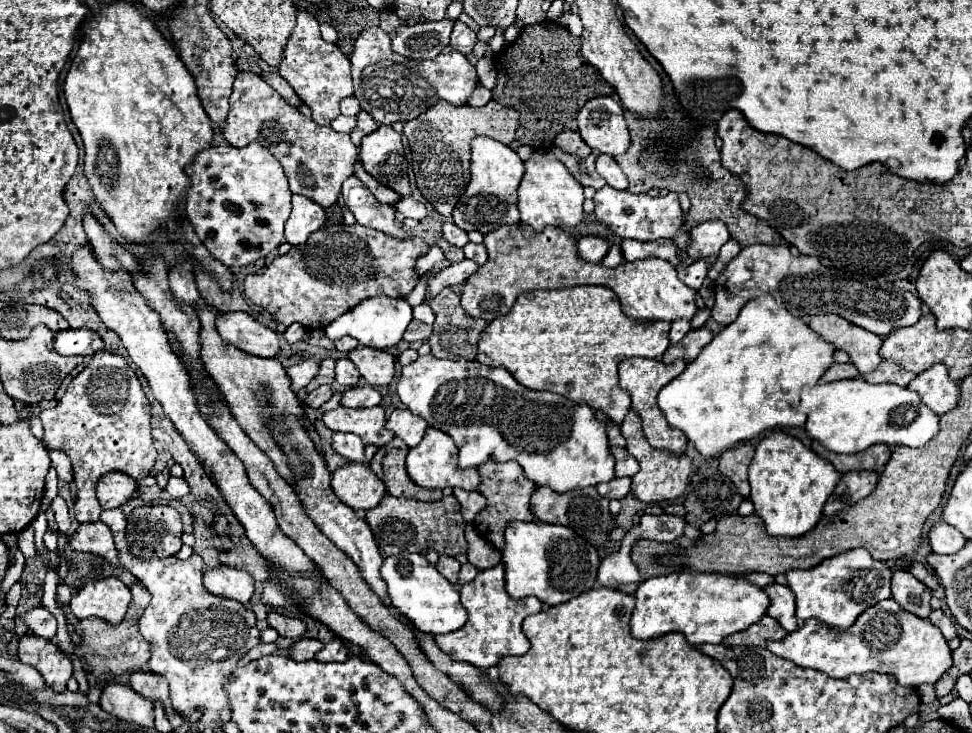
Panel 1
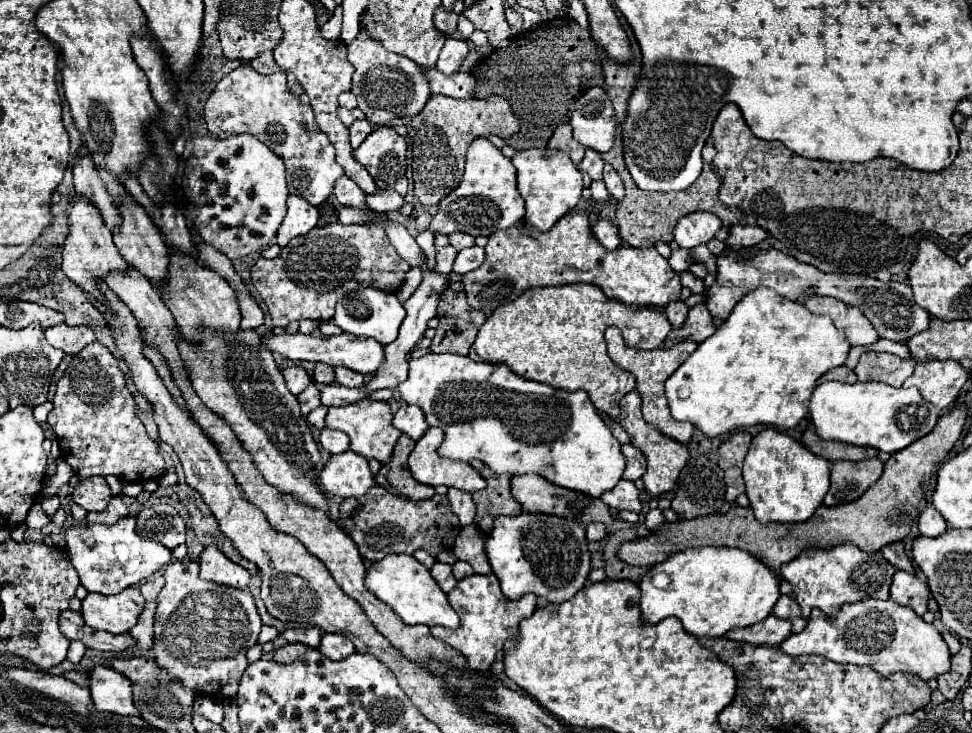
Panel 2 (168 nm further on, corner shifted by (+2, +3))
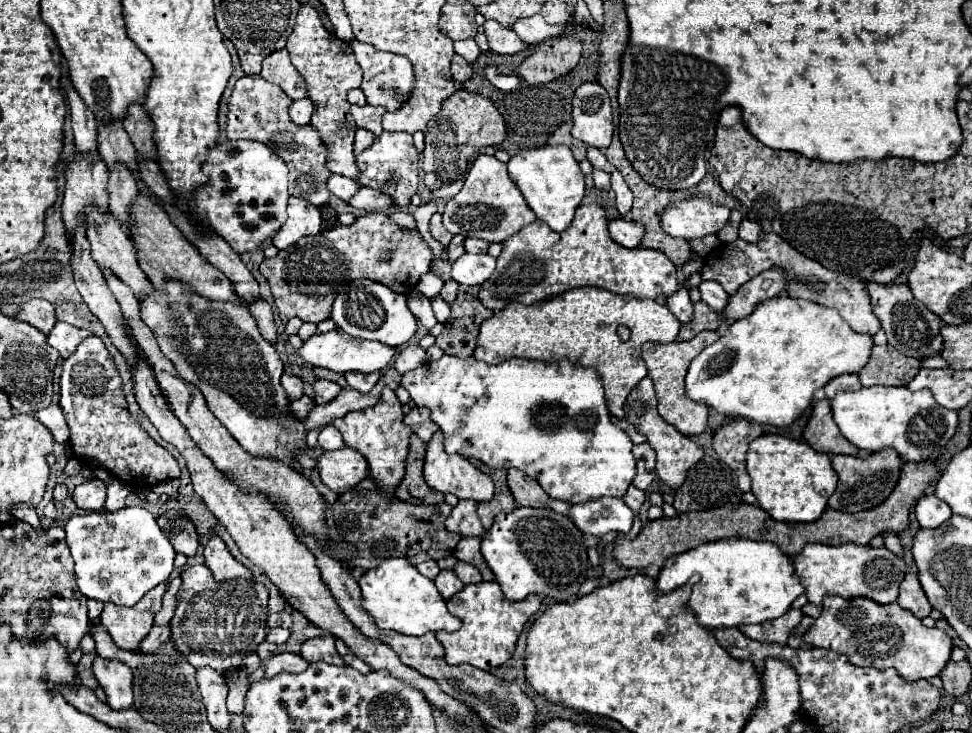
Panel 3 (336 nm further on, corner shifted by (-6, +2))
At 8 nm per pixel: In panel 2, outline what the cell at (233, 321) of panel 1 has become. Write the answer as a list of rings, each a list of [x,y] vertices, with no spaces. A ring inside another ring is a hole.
[[[295,333],[295,335],[263,335],[261,343],[265,347],[269,347],[271,353],[279,353],[287,359],[295,359],[295,361],[321,361],[321,363],[329,363],[331,367],[343,365],[349,367],[357,373],[363,375],[373,375],[377,371],[377,367],[383,365],[385,353],[383,353],[383,345],[379,345],[375,339],[365,339],[365,337],[353,337],[349,333],[341,333],[337,337],[313,337],[313,335],[303,335],[303,333]]]

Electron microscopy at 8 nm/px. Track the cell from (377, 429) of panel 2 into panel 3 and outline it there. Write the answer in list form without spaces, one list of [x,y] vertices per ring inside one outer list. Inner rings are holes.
[[[383,388],[381,398],[375,406],[349,412],[347,416],[337,418],[333,426],[341,432],[345,446],[361,452],[367,458],[369,478],[375,480],[377,488],[383,490],[389,498],[395,498],[397,484],[405,476],[405,458],[409,452],[409,436],[411,436],[411,428],[403,424],[403,410],[395,392],[391,388]]]

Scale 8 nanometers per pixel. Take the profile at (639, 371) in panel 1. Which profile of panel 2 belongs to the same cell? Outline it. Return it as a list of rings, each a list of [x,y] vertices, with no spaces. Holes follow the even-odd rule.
[[[609,327],[605,331],[605,339],[607,339],[607,349],[609,349],[609,357],[625,371],[633,373],[635,375],[635,381],[637,381],[637,387],[635,391],[641,395],[641,407],[643,407],[643,419],[647,425],[655,427],[659,433],[679,441],[679,443],[687,443],[693,435],[693,425],[691,423],[685,423],[685,421],[675,421],[669,413],[669,405],[667,405],[667,399],[665,399],[665,391],[663,391],[663,383],[669,379],[671,373],[677,371],[677,367],[697,349],[697,343],[695,341],[681,341],[679,345],[671,347],[671,349],[653,349],[653,351],[641,351],[641,349],[633,349],[633,347],[627,347],[621,339],[621,333],[617,327]]]

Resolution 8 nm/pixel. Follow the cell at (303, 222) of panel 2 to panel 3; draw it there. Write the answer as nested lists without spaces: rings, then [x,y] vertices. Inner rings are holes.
[[[291,196],[289,206],[287,206],[287,214],[289,214],[287,222],[273,236],[273,246],[277,246],[279,250],[289,248],[291,244],[295,244],[303,236],[319,234],[319,230],[321,230],[321,214],[307,200]]]

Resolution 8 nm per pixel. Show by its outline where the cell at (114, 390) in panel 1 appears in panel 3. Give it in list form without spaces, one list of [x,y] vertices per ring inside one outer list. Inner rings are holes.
[[[97,336],[85,338],[79,348],[63,360],[59,380],[59,406],[65,414],[73,456],[81,462],[91,458],[103,464],[129,488],[151,488],[163,480],[179,478],[177,460],[131,418],[121,390],[121,378],[105,344]]]

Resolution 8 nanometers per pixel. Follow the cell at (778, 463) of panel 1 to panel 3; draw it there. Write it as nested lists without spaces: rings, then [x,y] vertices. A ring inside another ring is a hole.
[[[765,434],[749,444],[747,474],[751,476],[751,492],[759,506],[779,522],[815,522],[827,508],[829,496],[837,488],[837,474],[827,454],[815,452],[807,442],[785,436]]]

